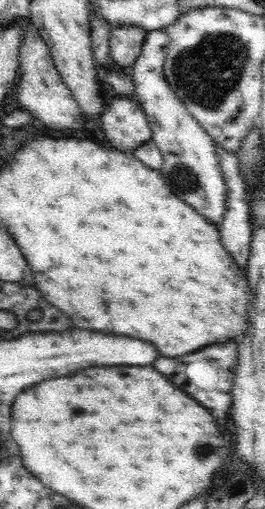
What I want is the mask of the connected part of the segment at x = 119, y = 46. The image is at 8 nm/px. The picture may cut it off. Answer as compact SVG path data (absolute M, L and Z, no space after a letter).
M116 25L109 36L110 57L119 66L133 66L140 56L147 30L136 25Z

